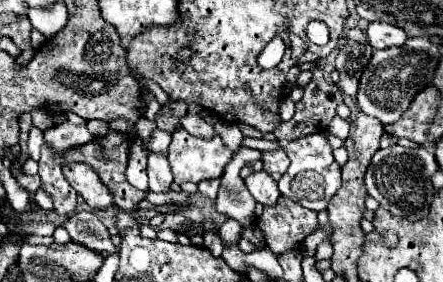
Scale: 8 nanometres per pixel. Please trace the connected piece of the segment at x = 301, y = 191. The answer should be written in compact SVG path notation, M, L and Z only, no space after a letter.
M316 132L316 134L304 136L300 140L282 142L282 148L286 150L286 154L290 158L288 172L278 180L278 190L282 192L282 196L286 196L294 202L300 202L304 208L310 208L316 212L326 210L326 204L340 188L340 166L336 164L334 156L332 156L332 148L326 142L324 134Z

